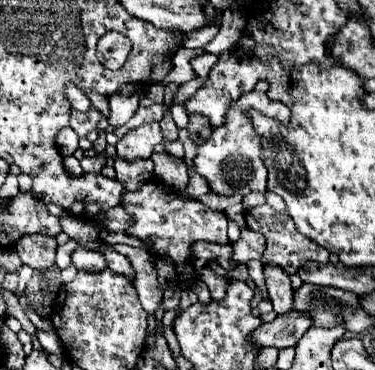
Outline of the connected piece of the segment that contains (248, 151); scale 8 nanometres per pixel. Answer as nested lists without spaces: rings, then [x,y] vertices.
[[[251,90],[251,92],[243,92],[239,96],[239,100],[235,100],[227,114],[225,114],[225,122],[217,128],[213,128],[211,136],[199,144],[197,148],[197,156],[193,160],[193,168],[199,176],[203,176],[209,184],[209,190],[219,194],[219,196],[233,196],[233,194],[241,194],[247,196],[251,192],[259,192],[265,194],[267,192],[267,168],[263,164],[263,146],[261,146],[261,134],[255,130],[249,112],[257,110],[265,116],[271,116],[275,120],[279,120],[281,124],[289,122],[289,108],[281,102],[269,100],[263,92]]]

